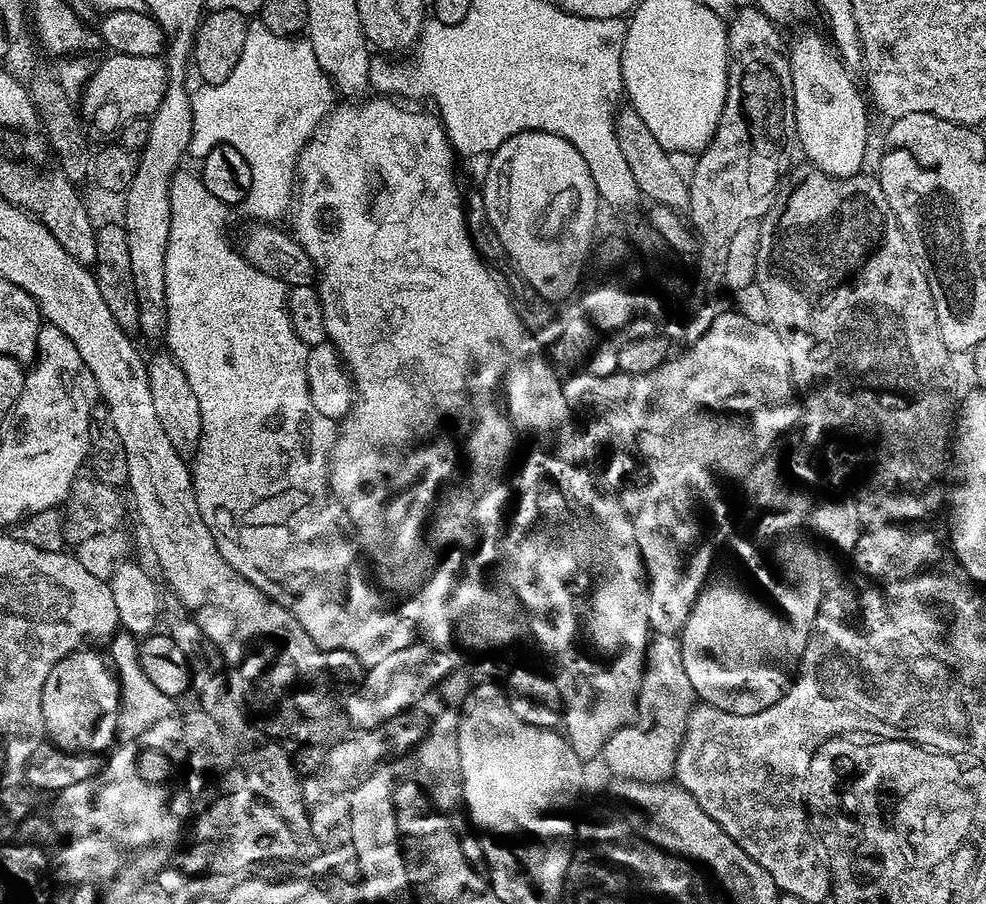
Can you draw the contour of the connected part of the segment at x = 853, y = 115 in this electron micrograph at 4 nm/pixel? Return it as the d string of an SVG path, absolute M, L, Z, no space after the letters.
M808 32L793 44L791 41L787 49L798 144L812 159L809 161L818 162L820 169L828 176L854 176L863 169L860 167L868 152L869 105L865 93L856 89L852 81L853 73L845 68L825 37L824 40Z

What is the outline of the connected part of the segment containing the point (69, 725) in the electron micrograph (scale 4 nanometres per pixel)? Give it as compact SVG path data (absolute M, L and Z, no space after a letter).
M96 650L72 652L50 670L46 686L42 686L42 718L47 739L66 752L104 754L117 739L120 683L111 663L101 656Z

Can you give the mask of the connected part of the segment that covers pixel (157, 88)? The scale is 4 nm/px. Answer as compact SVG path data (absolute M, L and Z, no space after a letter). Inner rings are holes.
M121 52L108 54L104 61L101 62L100 60L95 65L87 84L82 88L82 93L84 93L84 116L86 119L92 120L93 126L98 131L114 131L113 133L115 133L117 129L127 124L129 120L151 117L164 97L164 88L167 84L168 71L157 57L131 56Z

